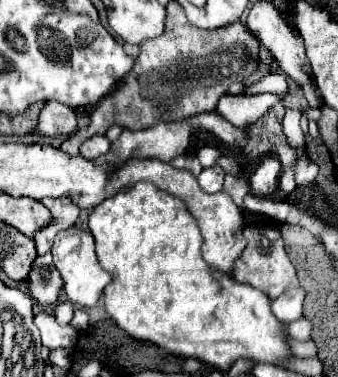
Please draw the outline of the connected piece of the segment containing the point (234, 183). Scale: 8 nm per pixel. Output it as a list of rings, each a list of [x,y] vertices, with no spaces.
[[[226,174],[223,184],[223,191],[228,193],[234,203],[241,207],[243,199],[250,191],[249,183],[240,175]]]

